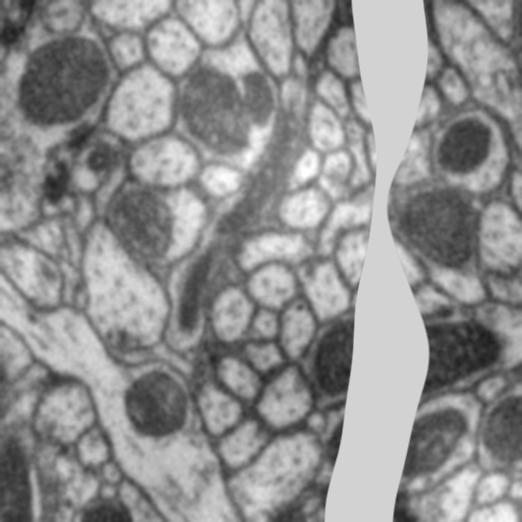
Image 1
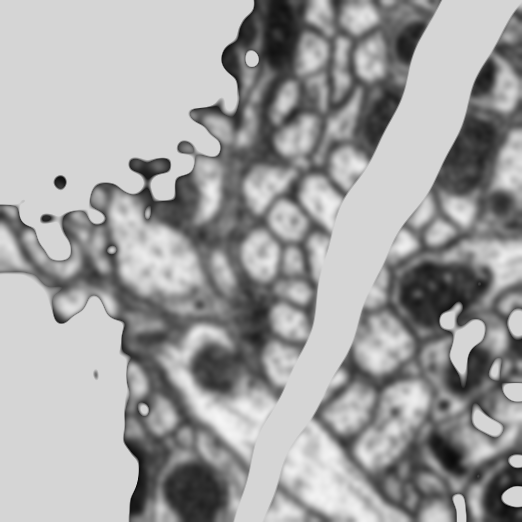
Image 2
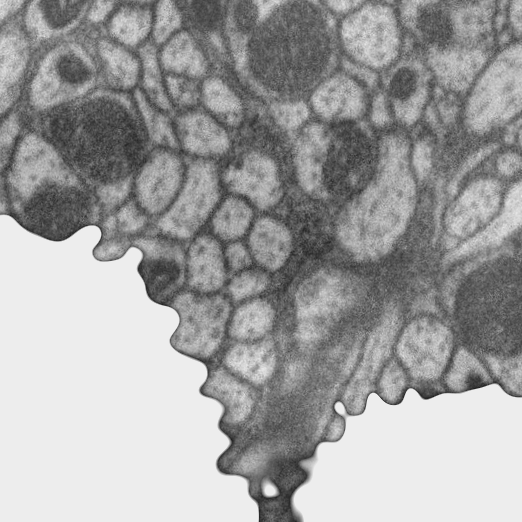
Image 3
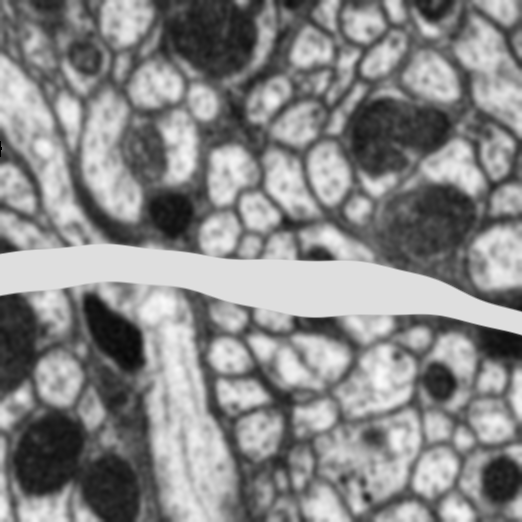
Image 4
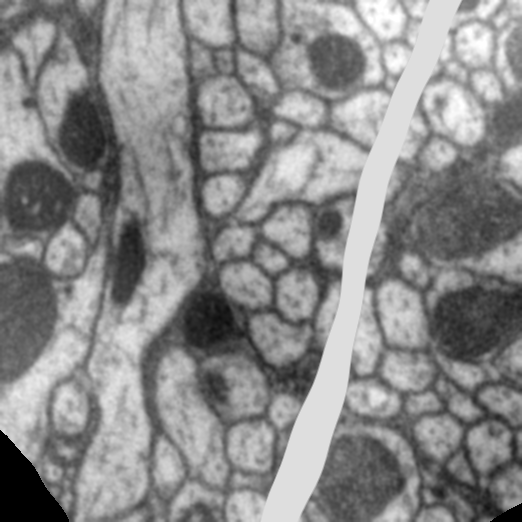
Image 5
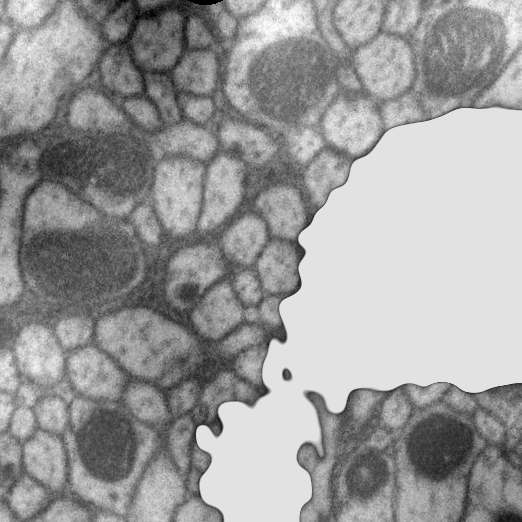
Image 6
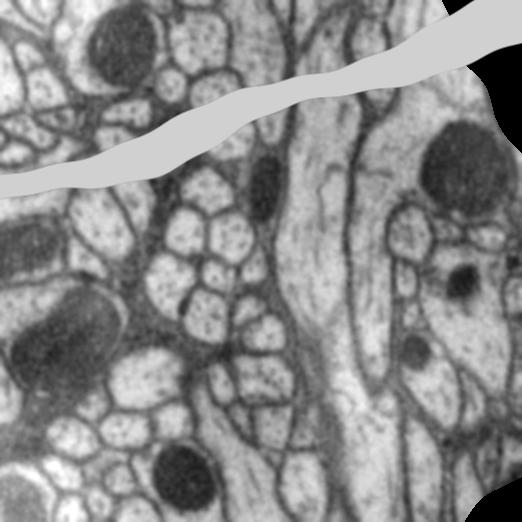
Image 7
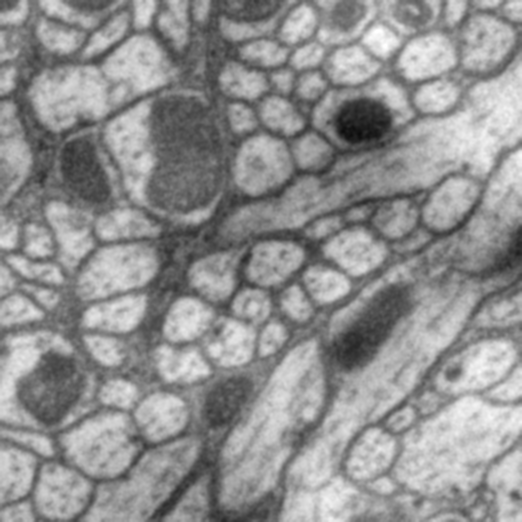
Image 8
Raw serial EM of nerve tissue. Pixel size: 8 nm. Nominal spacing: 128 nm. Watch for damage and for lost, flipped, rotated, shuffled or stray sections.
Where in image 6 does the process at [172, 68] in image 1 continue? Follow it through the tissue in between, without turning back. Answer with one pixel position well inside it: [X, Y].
[358, 15]

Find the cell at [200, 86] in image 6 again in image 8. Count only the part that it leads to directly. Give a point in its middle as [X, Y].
[16, 310]

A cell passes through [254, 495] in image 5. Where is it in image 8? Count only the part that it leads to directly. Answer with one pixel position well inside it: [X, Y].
[61, 493]

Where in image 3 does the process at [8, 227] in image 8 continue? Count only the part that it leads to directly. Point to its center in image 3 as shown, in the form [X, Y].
[120, 67]

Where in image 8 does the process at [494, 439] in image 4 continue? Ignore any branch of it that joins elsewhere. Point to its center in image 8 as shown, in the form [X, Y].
[299, 25]

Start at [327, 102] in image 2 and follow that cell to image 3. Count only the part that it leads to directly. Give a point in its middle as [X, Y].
[184, 93]

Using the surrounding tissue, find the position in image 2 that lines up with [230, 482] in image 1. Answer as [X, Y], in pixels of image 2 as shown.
[343, 445]

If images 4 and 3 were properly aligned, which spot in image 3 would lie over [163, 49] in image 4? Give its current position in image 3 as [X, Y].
[335, 60]

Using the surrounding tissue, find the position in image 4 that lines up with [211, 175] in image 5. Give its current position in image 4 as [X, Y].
[227, 376]

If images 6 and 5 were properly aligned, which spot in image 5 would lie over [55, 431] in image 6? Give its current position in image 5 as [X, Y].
[390, 50]

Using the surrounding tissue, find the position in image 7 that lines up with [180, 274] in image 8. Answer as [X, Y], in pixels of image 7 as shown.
[144, 249]

